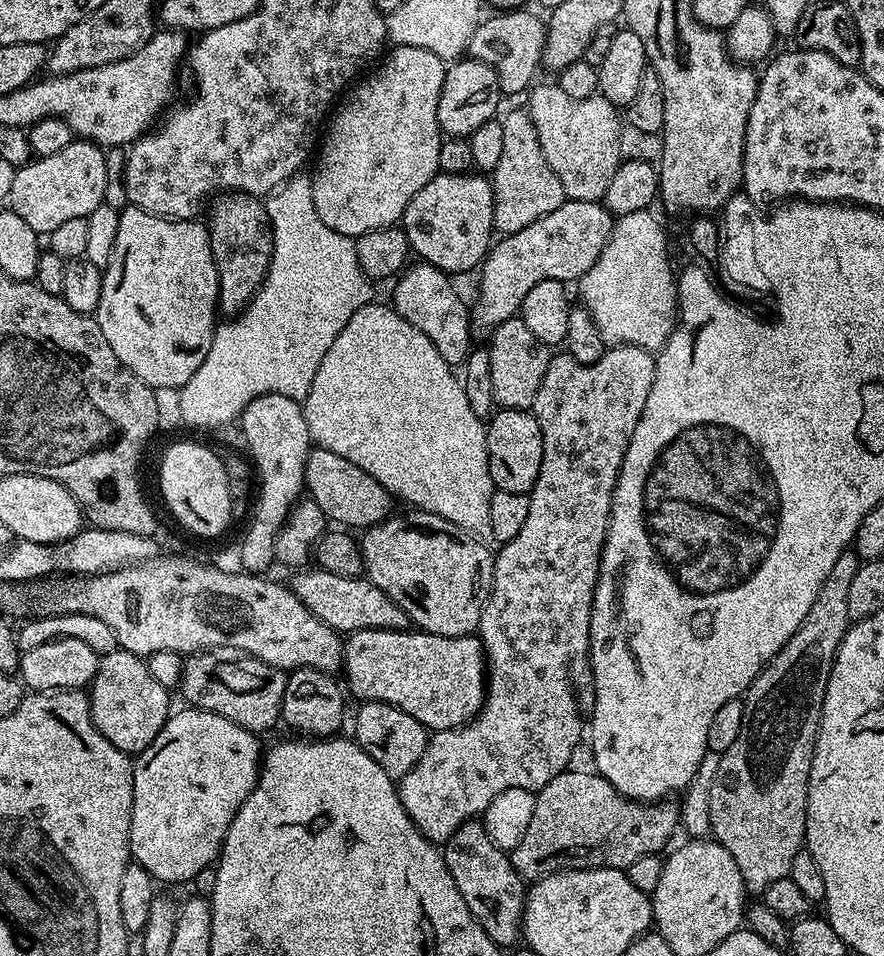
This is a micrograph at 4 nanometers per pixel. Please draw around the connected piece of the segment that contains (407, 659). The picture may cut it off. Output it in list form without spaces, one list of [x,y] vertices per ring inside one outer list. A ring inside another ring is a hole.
[[[358,630],[351,633],[344,640],[344,663],[342,665],[343,675],[348,675],[348,684],[346,688],[349,693],[352,692],[356,696],[360,696],[361,701],[380,700],[384,704],[392,704],[395,708],[406,710],[406,714],[410,714],[410,718],[418,718],[418,722],[422,722],[425,728],[429,730],[439,730],[442,728],[458,728],[462,724],[476,717],[480,713],[480,707],[484,704],[486,695],[486,661],[484,659],[484,646],[480,643],[475,635],[471,636],[439,636],[438,634],[430,634],[419,630]]]

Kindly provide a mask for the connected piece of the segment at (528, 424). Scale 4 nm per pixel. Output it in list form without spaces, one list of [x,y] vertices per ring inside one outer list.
[[[500,408],[493,411],[486,424],[488,465],[493,485],[501,492],[527,494],[542,470],[542,430],[535,415],[523,408]]]

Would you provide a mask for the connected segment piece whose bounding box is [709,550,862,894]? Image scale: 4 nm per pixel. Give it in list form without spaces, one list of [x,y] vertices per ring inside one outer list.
[[[852,550],[843,552],[838,562],[834,562],[802,626],[798,626],[790,642],[778,650],[775,658],[756,675],[755,682],[744,693],[742,730],[738,730],[738,738],[734,738],[730,750],[720,753],[718,774],[710,789],[709,826],[715,841],[734,856],[749,893],[762,894],[774,882],[789,879],[794,858],[805,847],[808,783],[816,735],[820,729],[822,702],[838,646],[850,627],[846,601],[850,599],[850,582],[854,582],[854,574],[858,574],[861,563],[860,557]]]

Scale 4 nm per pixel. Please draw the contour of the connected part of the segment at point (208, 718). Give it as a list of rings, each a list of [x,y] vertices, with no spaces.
[[[191,706],[181,709],[169,715],[154,742],[135,757],[132,766],[134,806],[128,835],[130,856],[161,885],[192,880],[203,868],[211,869],[217,863],[230,822],[234,822],[234,814],[238,814],[242,802],[254,790],[262,763],[257,733],[230,722],[230,718],[222,718],[222,714]]]

